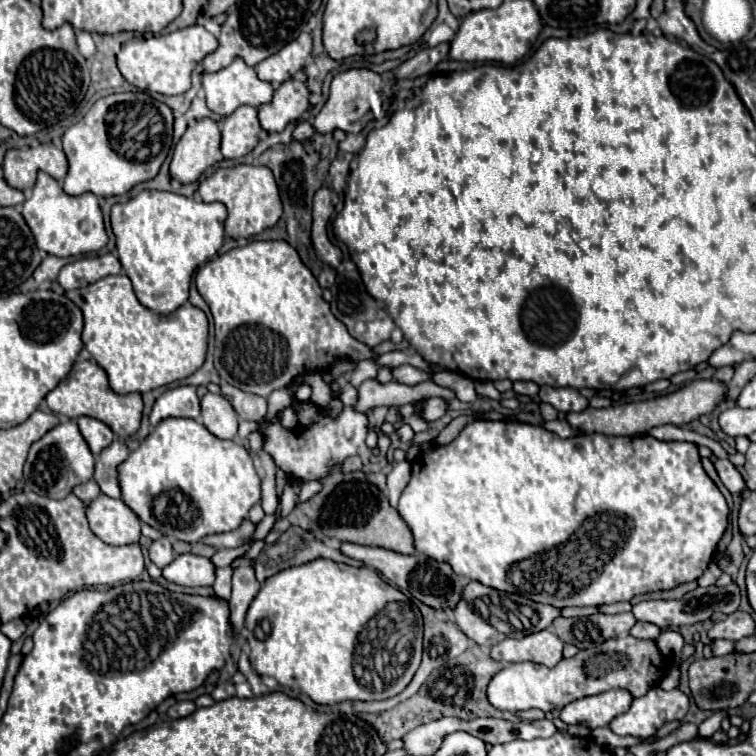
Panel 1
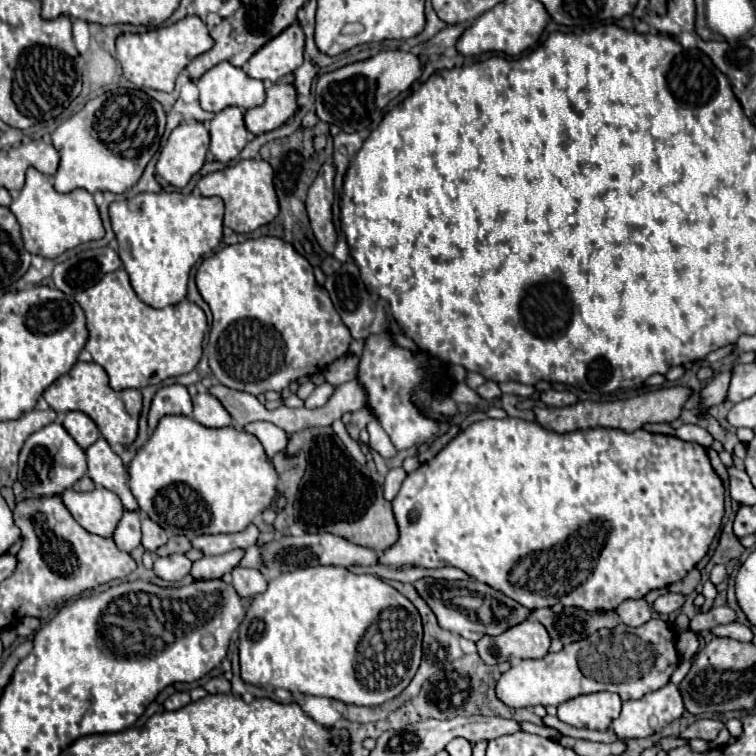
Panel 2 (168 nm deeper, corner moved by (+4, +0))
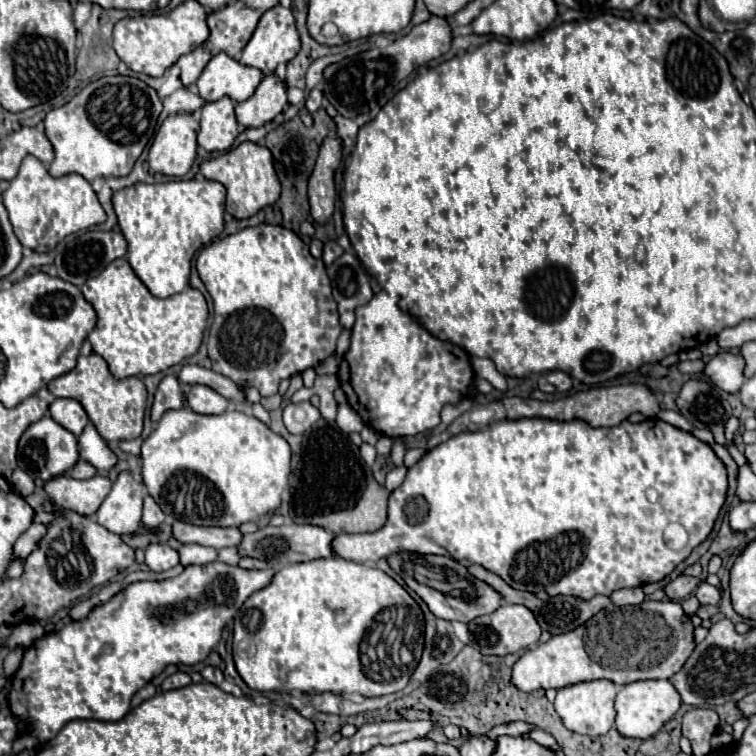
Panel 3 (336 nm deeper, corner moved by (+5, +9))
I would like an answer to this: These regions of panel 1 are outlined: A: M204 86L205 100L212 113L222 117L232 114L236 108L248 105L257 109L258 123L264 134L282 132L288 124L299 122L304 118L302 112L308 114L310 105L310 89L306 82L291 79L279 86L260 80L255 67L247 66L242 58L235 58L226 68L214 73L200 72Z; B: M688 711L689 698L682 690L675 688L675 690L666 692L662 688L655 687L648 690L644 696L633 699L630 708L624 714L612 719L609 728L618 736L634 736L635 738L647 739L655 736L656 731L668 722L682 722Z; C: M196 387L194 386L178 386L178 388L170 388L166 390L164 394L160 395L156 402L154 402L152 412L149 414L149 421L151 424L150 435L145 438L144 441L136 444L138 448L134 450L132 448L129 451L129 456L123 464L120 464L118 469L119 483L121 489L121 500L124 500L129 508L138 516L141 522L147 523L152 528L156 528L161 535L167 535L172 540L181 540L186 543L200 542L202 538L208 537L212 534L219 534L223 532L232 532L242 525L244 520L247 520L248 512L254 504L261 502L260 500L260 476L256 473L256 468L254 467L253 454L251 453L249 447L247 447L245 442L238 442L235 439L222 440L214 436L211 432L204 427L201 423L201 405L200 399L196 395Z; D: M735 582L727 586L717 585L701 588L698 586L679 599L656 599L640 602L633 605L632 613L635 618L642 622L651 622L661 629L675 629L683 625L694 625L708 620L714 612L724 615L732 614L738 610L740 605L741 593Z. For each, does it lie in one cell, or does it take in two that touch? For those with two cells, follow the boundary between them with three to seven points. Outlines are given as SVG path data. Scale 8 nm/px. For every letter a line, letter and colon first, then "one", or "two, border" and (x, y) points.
A: two, border (276, 86), (271, 99), (256, 108)
B: one
C: two, border (200, 421), (191, 417), (171, 416), (164, 418), (152, 428)
D: one

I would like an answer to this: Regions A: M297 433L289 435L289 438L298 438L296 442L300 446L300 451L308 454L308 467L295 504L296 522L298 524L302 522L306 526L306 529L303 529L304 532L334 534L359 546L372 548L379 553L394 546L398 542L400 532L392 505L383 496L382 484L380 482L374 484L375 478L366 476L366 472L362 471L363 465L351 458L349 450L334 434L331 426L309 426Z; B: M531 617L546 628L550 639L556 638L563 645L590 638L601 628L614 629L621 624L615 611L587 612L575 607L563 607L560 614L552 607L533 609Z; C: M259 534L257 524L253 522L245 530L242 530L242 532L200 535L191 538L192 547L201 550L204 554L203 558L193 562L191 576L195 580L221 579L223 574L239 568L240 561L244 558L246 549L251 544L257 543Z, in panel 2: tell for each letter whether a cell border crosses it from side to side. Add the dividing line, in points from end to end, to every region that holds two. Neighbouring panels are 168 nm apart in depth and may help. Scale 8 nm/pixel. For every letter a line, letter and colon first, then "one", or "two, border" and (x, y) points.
A: one
B: one
C: two, border (245, 549), (234, 548), (224, 553), (204, 555)

